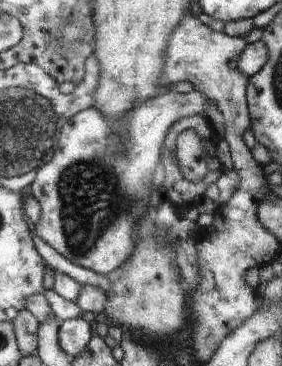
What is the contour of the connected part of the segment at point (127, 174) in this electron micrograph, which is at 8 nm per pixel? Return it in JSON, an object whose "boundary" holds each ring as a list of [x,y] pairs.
{"boundary":[[[165,89],[144,104],[134,104],[134,108],[118,120],[110,120],[105,113],[93,107],[66,120],[62,135],[58,136],[53,160],[38,172],[37,180],[27,191],[27,195],[36,198],[42,212],[40,222],[32,224],[32,232],[77,266],[108,276],[118,272],[134,258],[142,240],[142,223],[146,216],[154,215],[156,201],[163,193],[155,181],[162,176],[162,150],[170,128],[178,120],[203,114],[212,106],[216,107],[216,102],[198,90],[179,94]]]}

